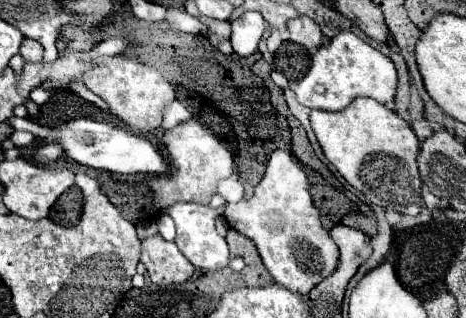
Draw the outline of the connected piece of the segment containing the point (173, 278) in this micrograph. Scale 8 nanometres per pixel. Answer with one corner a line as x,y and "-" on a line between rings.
161,235
142,241
140,262
146,267
152,283
158,286
182,284
195,270
177,245
165,241

